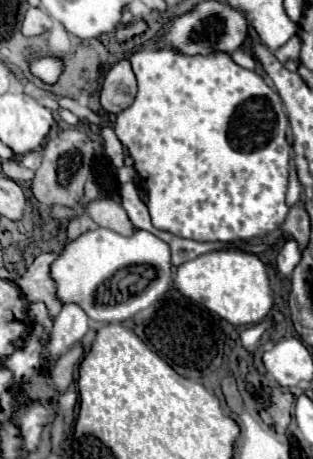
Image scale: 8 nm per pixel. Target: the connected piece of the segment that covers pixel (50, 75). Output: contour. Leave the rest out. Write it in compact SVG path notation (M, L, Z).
M39 55L35 59L29 61L29 71L33 77L37 77L39 81L47 83L47 85L55 85L63 73L65 65L63 59L59 57L51 57L51 55Z

